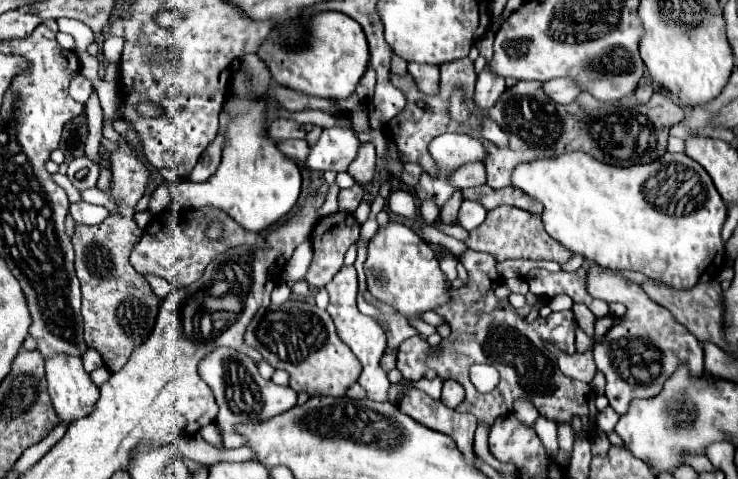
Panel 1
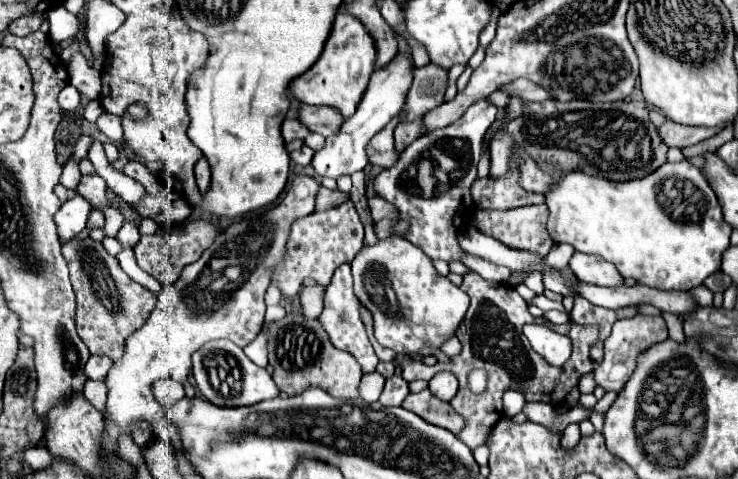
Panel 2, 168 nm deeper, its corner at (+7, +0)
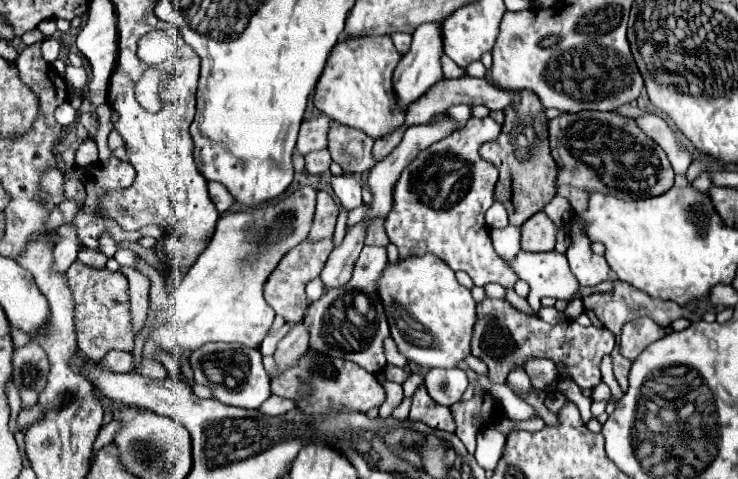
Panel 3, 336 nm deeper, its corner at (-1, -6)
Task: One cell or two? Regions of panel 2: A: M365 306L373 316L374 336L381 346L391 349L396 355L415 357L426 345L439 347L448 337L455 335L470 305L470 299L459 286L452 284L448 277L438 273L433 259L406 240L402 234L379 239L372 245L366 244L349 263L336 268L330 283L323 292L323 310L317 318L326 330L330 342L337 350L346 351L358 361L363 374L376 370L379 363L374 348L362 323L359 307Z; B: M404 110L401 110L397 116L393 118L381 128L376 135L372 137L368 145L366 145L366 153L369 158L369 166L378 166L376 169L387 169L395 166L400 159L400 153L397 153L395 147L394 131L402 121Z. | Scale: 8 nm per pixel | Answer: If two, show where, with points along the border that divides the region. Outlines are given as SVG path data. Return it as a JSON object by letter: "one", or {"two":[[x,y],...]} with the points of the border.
{"A":{"two":[[349,263],[352,275],[352,291],[361,304]]},"B":"one"}

